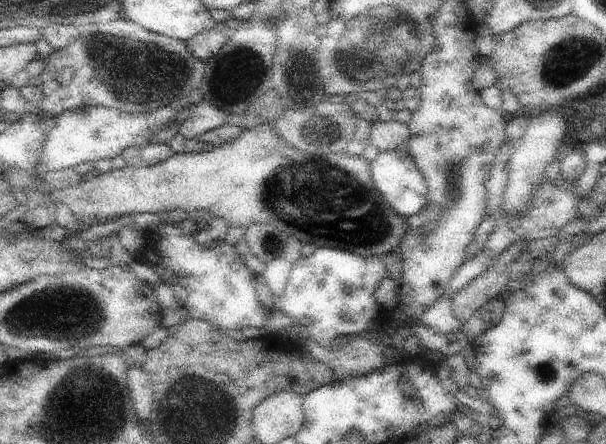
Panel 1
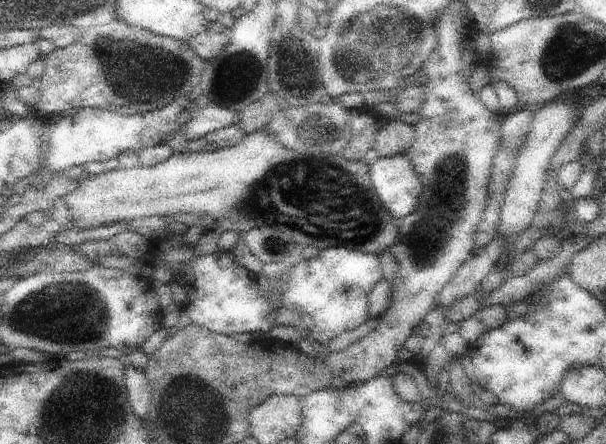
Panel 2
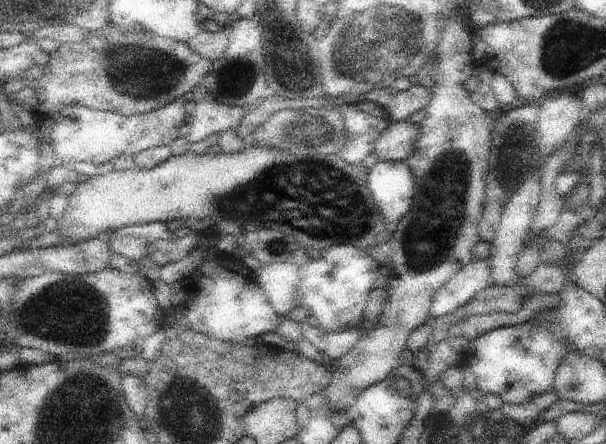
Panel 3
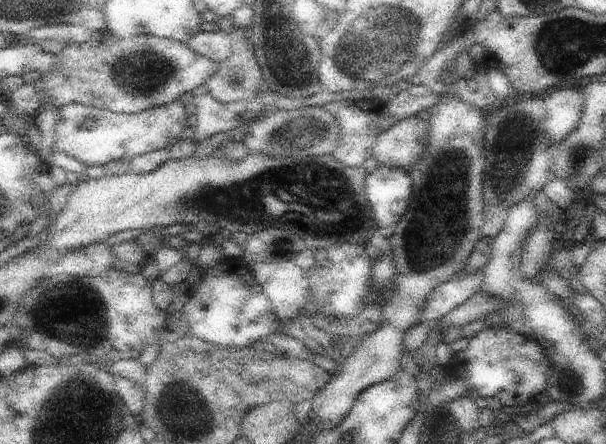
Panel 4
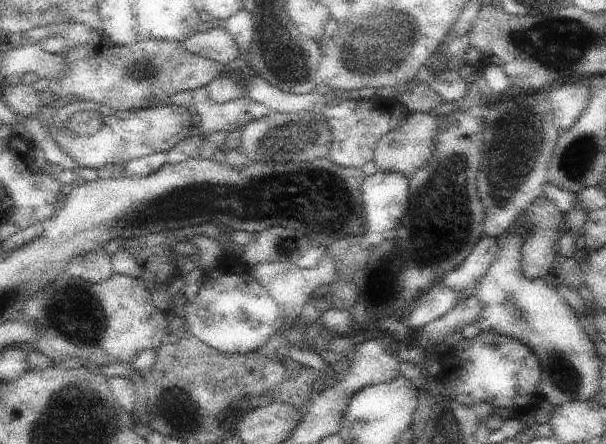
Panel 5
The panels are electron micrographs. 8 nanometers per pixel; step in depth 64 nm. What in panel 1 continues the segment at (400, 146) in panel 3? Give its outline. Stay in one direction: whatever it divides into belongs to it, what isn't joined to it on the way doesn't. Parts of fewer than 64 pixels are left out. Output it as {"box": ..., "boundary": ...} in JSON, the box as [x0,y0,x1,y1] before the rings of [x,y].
{"box":[371,118,411,151],"boundary":[[[375,118],[371,126],[373,145],[382,151],[396,150],[400,145],[408,145],[411,139],[411,130],[408,124],[389,120],[380,122]]]}

